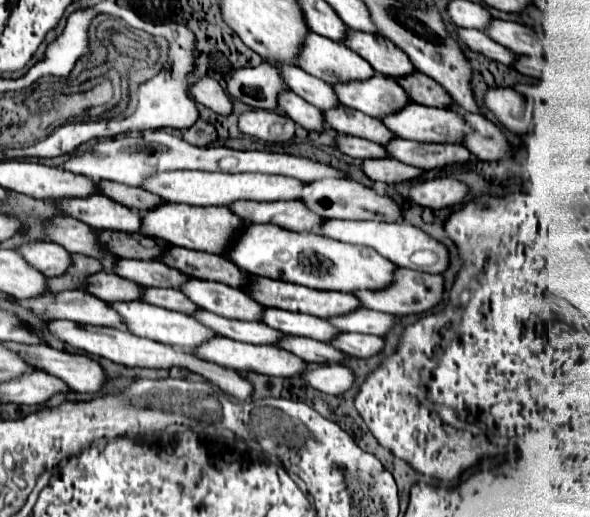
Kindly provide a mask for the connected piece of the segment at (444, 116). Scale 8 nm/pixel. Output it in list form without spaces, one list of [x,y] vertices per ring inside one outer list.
[[[409,104],[401,112],[385,116],[383,122],[399,138],[417,142],[463,144],[469,132],[469,124],[457,112],[423,104]]]

